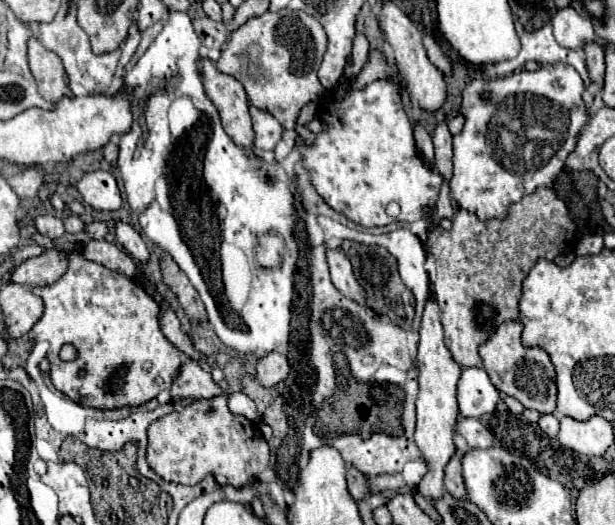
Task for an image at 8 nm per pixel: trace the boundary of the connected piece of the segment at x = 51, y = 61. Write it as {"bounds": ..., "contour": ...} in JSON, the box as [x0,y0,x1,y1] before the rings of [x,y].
{"bounds":[27,37,73,103],"contour":[[[35,37],[27,43],[27,59],[29,69],[39,85],[39,93],[45,101],[57,103],[61,97],[73,97],[71,89],[67,87],[65,75],[63,75],[63,63],[59,63],[59,57],[53,51],[47,51]]]}

